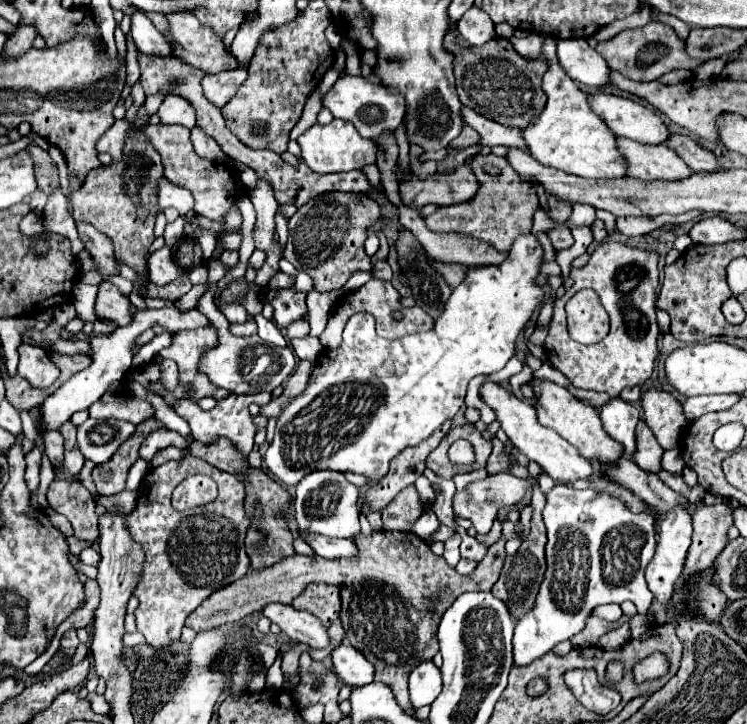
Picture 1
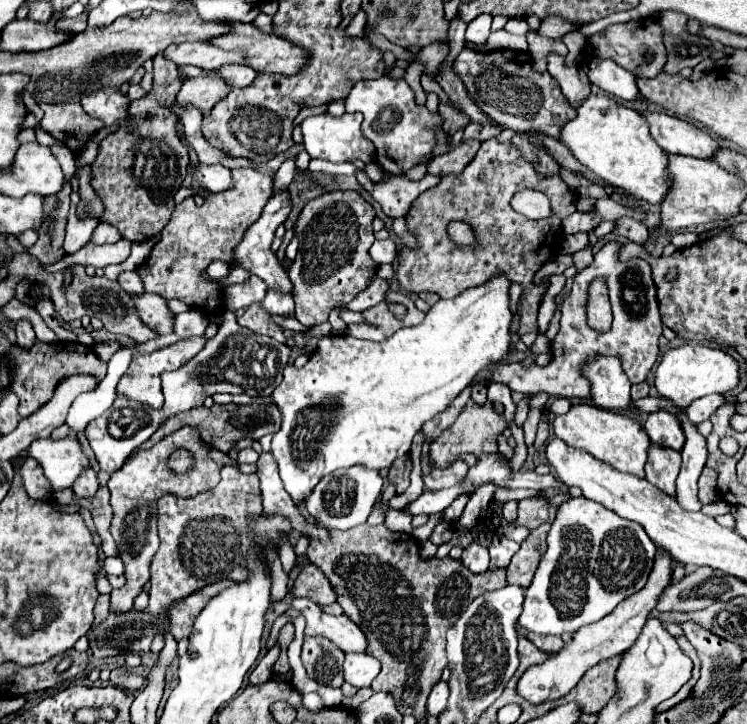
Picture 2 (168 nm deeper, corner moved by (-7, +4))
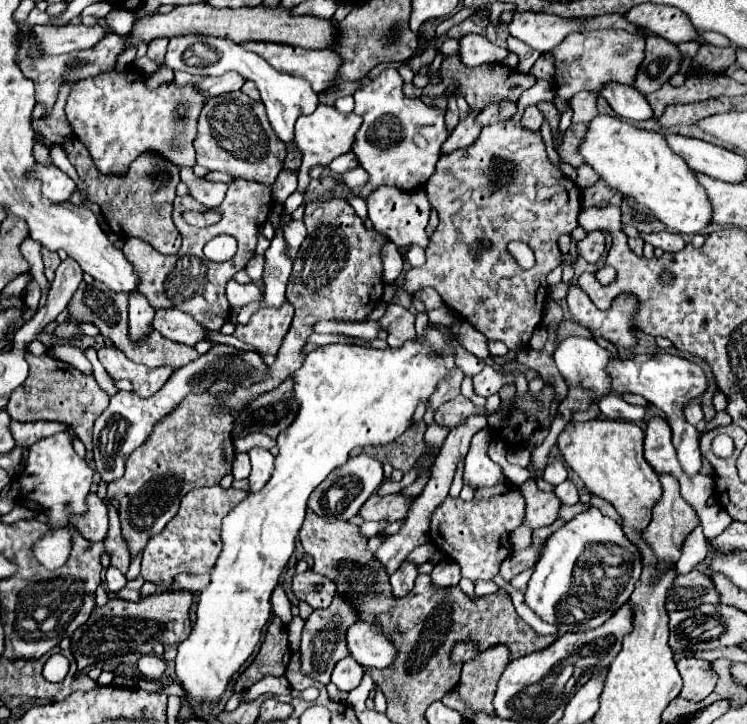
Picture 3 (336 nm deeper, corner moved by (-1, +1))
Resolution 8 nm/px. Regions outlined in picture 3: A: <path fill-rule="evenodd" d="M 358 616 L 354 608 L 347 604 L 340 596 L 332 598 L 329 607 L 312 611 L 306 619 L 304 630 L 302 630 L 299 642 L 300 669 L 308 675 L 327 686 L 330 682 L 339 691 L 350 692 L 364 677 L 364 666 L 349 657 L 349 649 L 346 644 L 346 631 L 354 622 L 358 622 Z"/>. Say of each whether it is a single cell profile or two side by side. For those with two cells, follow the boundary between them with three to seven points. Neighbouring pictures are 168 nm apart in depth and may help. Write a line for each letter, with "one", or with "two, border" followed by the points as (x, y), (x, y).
A: two, border (348, 656), (344, 656), (333, 667), (330, 676), (331, 681)

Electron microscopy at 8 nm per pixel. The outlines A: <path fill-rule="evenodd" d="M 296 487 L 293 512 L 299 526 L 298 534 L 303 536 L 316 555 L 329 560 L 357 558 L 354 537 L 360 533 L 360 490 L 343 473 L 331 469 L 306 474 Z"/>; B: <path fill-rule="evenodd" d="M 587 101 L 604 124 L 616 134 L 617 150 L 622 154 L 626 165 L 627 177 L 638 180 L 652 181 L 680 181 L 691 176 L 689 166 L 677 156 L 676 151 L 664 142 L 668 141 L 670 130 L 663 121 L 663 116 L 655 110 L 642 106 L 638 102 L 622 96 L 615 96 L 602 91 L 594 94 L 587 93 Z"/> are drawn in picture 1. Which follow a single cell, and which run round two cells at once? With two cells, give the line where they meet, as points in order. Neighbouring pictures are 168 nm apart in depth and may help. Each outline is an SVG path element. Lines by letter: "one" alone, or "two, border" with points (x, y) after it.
A: two, border (303, 536), (306, 534), (319, 534), (350, 537), (353, 539)
B: two, border (616, 137), (620, 135), (645, 144), (663, 143)

